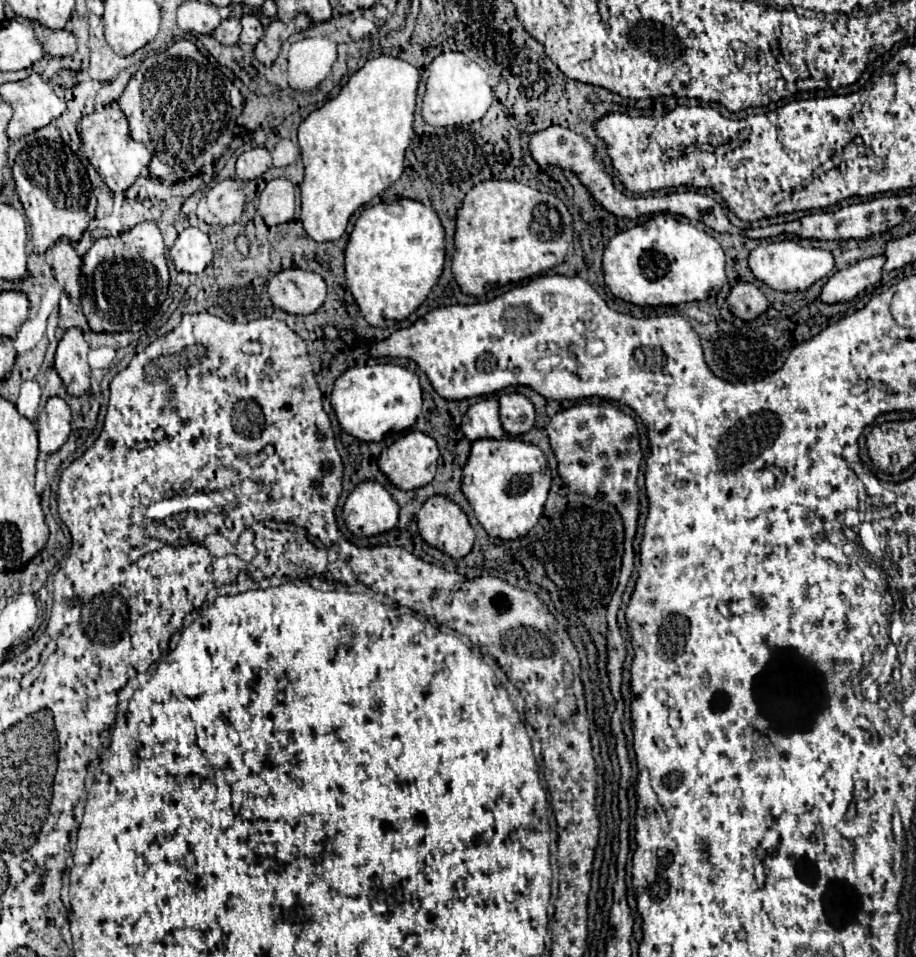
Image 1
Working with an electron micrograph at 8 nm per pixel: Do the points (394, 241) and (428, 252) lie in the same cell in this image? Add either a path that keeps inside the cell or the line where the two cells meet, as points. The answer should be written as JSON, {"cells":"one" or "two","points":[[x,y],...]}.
{"cells":"one","points":[[412,252]]}

